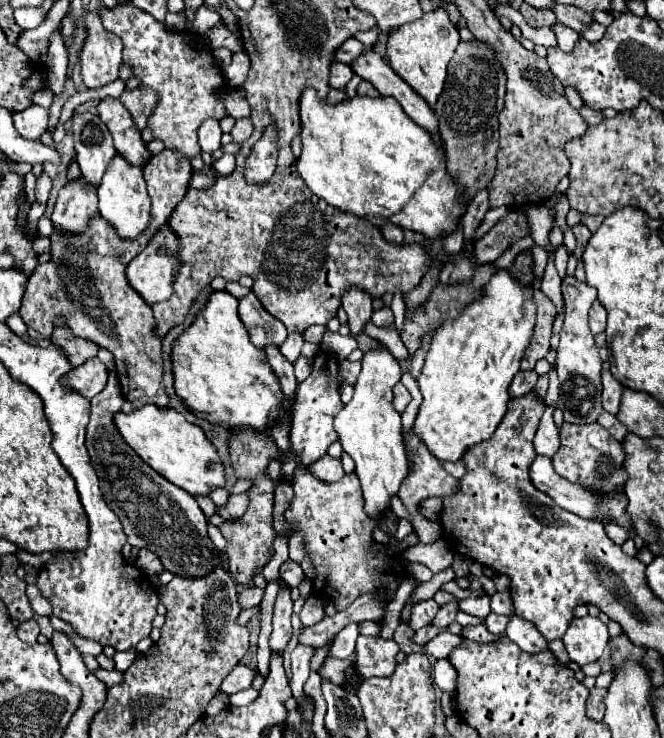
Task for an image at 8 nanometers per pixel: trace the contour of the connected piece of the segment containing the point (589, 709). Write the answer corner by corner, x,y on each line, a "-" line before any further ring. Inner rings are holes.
602,688
590,690
590,698
586,702
586,714
590,720
600,722
604,718
604,702
602,702
604,696
606,696
606,690
602,690

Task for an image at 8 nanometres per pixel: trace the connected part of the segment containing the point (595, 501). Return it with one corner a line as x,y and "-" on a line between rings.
538,456
532,466
530,466
530,478
534,482
534,486
542,492
546,492
548,496
554,498
554,502
558,502
558,506
562,506
564,510
580,516
580,518
588,518
588,520
598,520
602,524
618,524
622,526
628,536
636,538
636,528
634,524
630,522
630,514
626,512
626,504
628,504
628,498
624,496
624,490
622,488
614,488
612,492
596,492
580,482
568,482
566,478
558,476
554,472
554,466
552,466
552,460
546,458
546,456

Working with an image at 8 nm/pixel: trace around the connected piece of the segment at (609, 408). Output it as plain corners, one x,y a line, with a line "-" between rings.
602,374
602,406
606,412
616,414
622,396
622,384
612,374

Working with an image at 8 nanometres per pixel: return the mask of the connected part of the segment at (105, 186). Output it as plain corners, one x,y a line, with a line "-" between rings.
116,154
104,172
104,178
98,188
100,200
100,216
106,218
122,238
136,238
142,230
146,230
150,222
150,198
146,192
146,180
142,168
130,164
122,154

